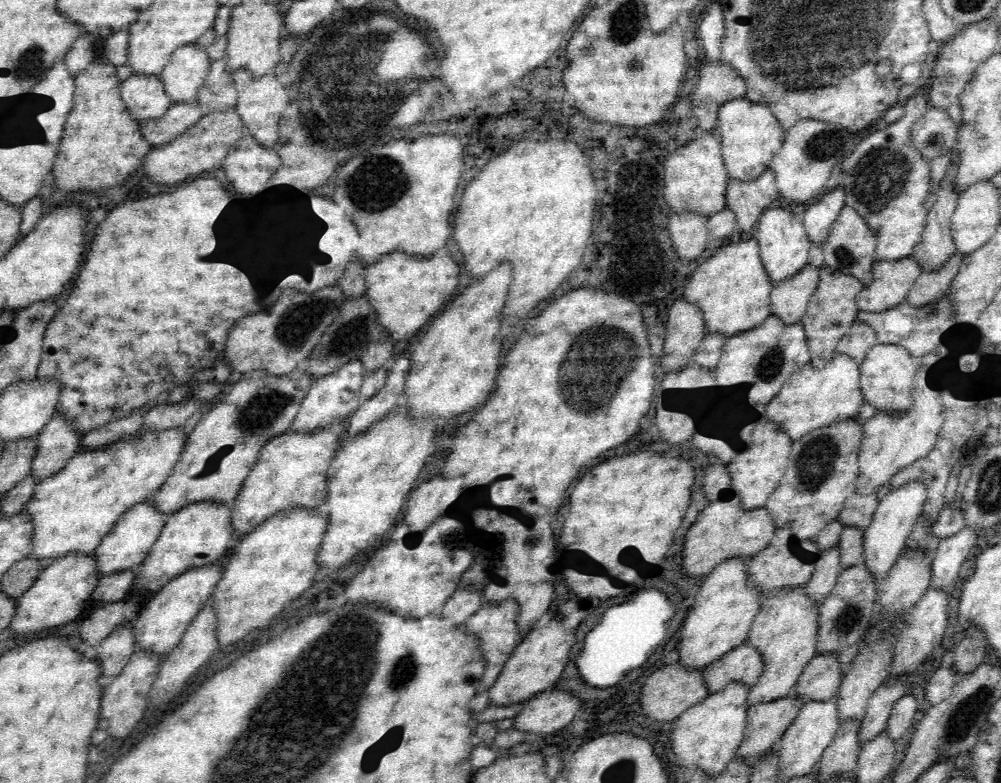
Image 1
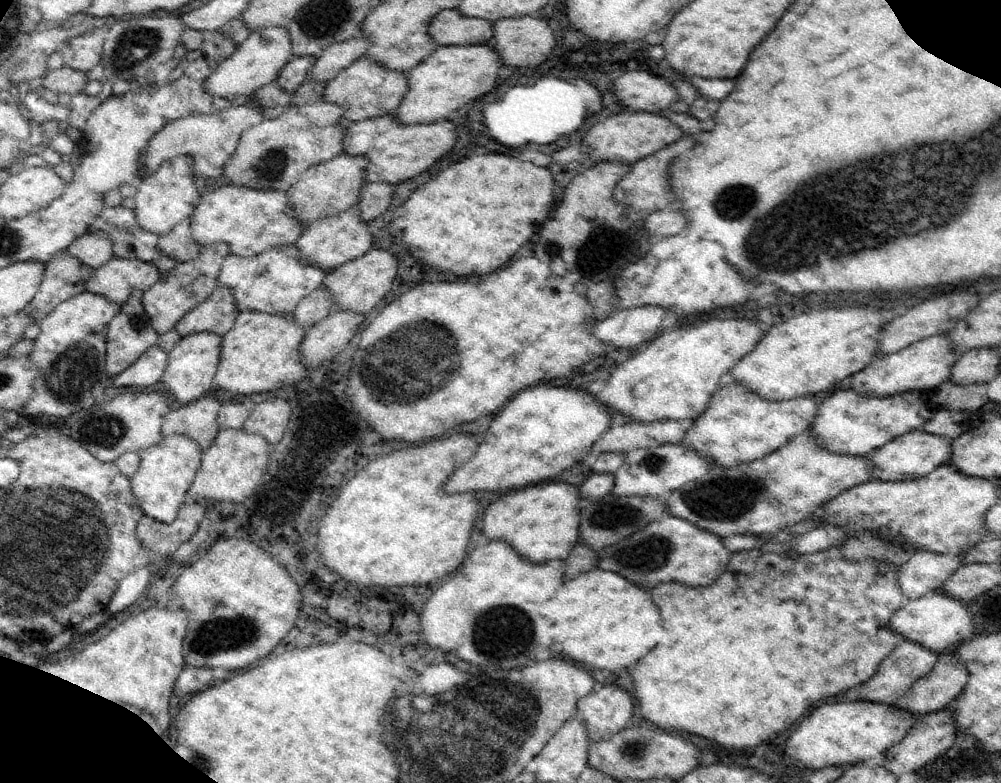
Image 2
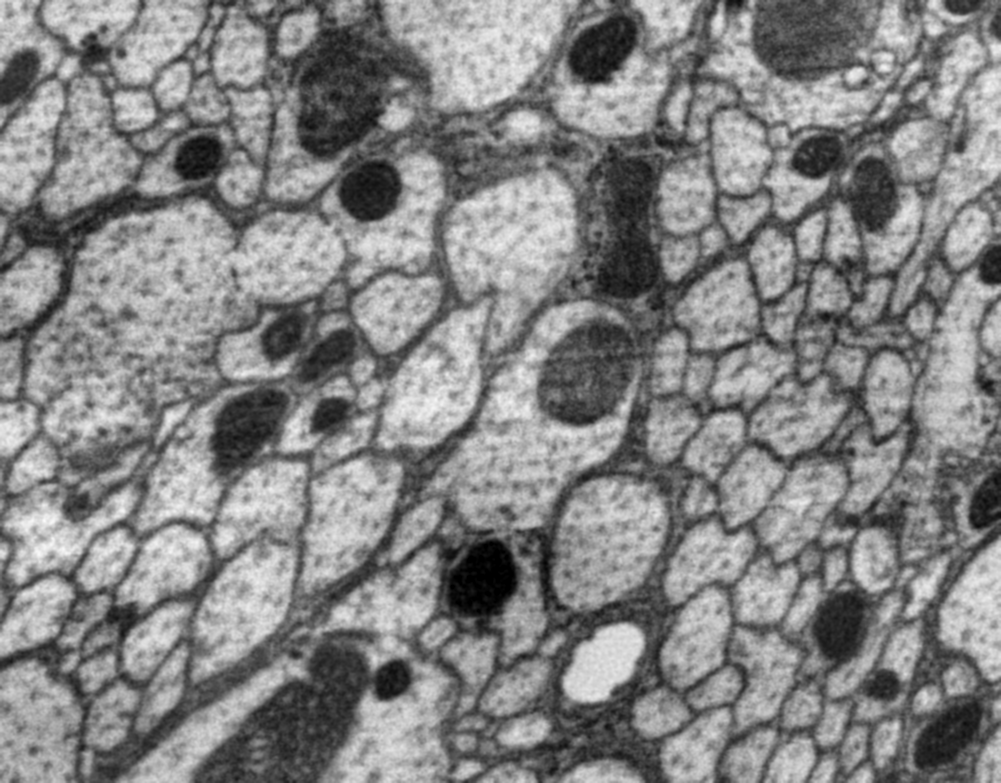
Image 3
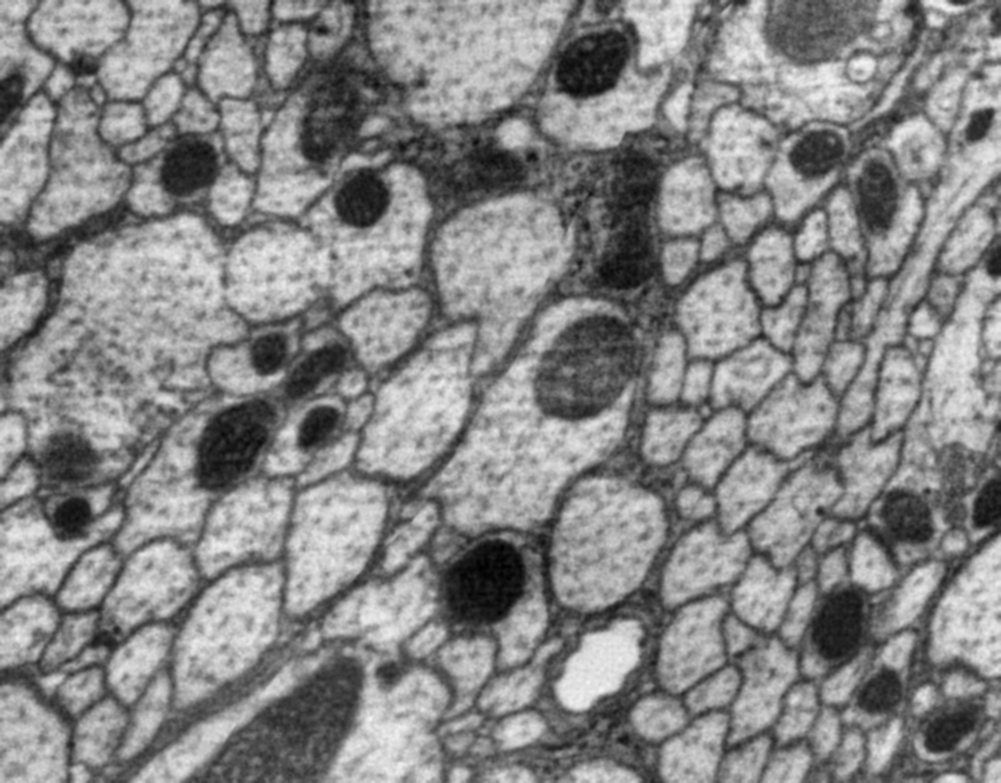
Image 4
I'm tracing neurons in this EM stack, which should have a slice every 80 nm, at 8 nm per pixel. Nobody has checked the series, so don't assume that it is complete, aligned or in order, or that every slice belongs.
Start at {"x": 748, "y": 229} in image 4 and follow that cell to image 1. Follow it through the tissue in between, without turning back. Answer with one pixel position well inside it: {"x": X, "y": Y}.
{"x": 748, "y": 199}

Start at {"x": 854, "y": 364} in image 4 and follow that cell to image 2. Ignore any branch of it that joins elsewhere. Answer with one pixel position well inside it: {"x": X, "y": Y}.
{"x": 177, "y": 243}

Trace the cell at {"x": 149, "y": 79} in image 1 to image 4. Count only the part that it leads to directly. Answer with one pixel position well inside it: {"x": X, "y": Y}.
{"x": 122, "y": 122}

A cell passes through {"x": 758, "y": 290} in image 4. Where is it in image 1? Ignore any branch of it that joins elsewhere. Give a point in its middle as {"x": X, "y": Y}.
{"x": 785, "y": 249}

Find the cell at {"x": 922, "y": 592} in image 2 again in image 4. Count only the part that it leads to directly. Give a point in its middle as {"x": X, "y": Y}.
{"x": 24, "y": 480}

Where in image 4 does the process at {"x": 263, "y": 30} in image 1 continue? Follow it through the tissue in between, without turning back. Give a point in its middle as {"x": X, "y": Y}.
{"x": 229, "y": 66}

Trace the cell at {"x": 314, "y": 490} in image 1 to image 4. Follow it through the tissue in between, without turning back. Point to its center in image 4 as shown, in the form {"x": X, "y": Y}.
{"x": 250, "y": 525}

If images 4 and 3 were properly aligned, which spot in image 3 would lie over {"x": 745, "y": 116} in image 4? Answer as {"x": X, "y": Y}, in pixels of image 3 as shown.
{"x": 740, "y": 124}

